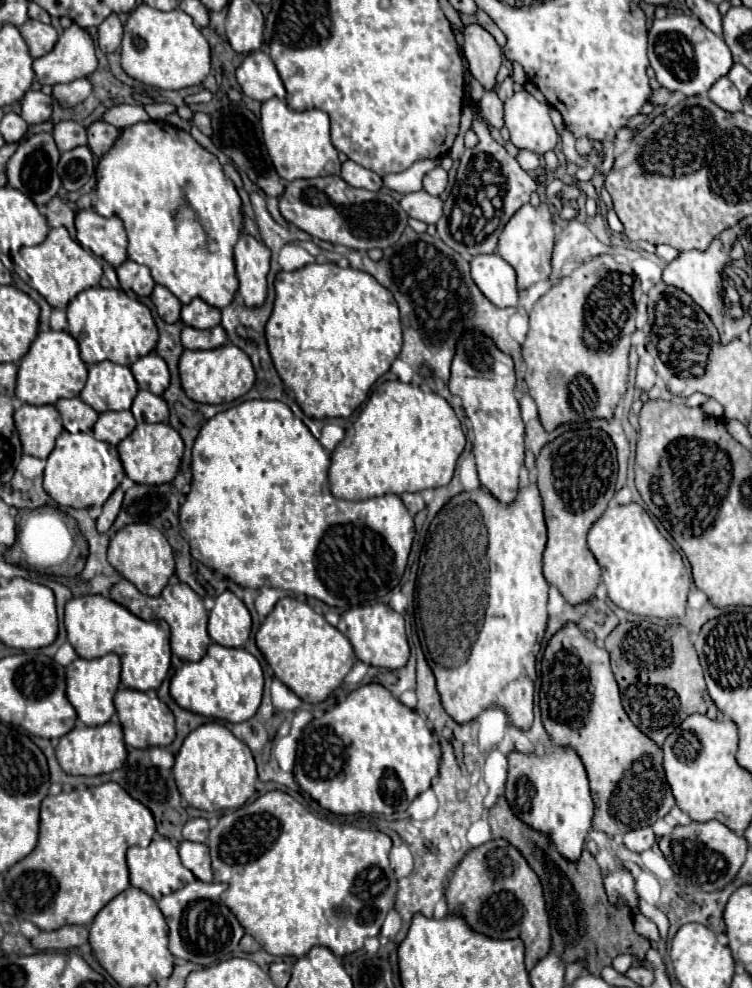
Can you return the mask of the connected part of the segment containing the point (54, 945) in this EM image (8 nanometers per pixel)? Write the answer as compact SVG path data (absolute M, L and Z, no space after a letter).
M65 925L61 929L55 931L41 931L39 937L35 937L31 943L35 949L41 951L59 951L59 949L71 949L71 947L79 947L83 943L87 943L89 931L87 927L81 925Z

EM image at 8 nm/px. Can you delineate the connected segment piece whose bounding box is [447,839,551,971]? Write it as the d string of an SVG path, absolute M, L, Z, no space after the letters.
M493 839L471 849L463 857L447 887L447 907L451 915L461 915L473 931L491 939L519 937L525 943L527 971L551 951L549 919L539 877L527 865L523 855L505 839Z

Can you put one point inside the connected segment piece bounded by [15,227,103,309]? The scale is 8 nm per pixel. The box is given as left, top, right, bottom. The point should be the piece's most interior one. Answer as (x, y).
(59, 268)

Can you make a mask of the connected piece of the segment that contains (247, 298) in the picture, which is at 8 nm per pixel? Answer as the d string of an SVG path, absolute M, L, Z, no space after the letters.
M243 233L235 245L239 295L247 307L261 307L265 301L269 257L269 249L247 233Z

